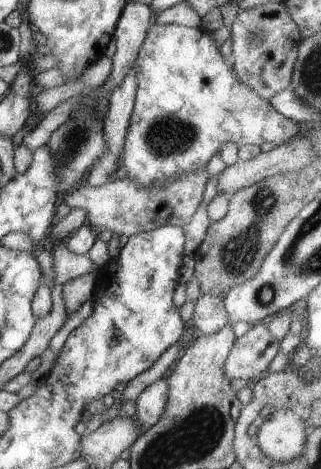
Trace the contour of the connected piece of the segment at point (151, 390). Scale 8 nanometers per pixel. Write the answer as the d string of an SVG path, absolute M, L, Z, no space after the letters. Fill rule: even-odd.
M164 376L155 380L135 398L137 408L135 417L138 419L143 430L155 425L163 415L167 405L168 391L169 380L168 377Z

